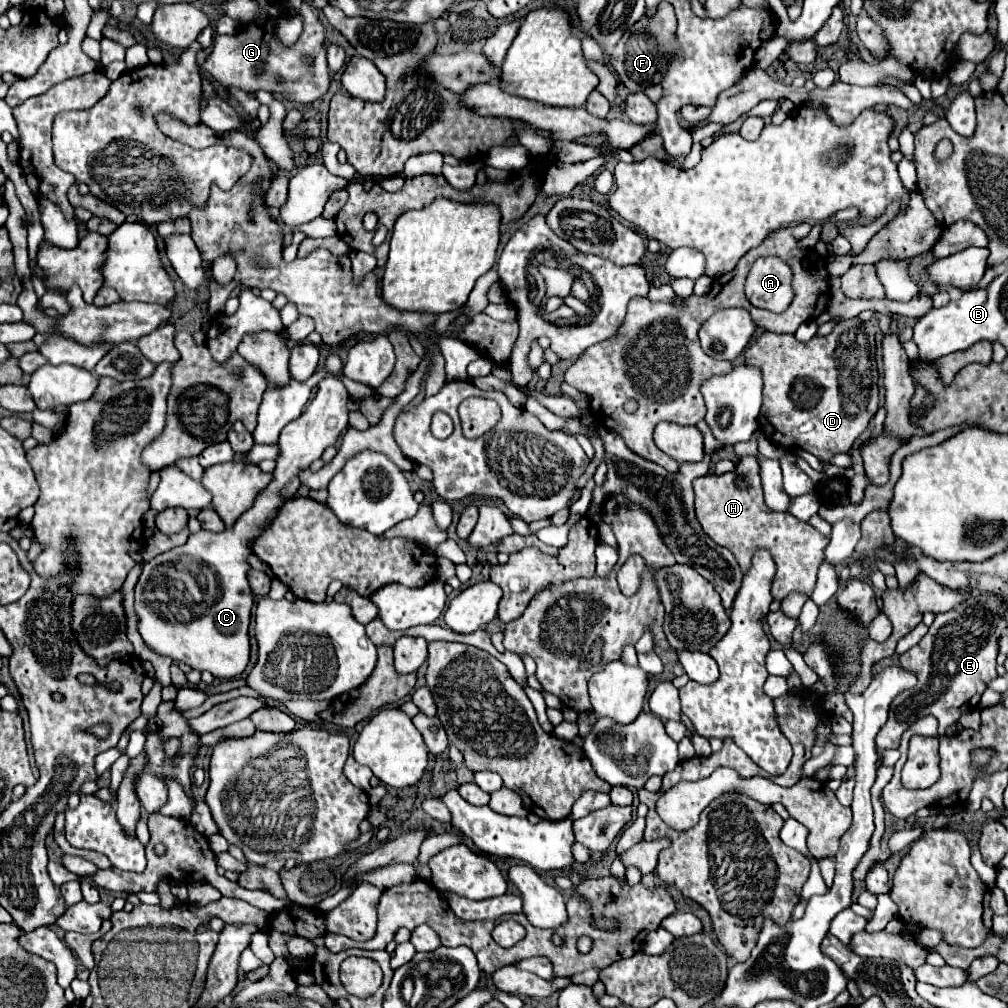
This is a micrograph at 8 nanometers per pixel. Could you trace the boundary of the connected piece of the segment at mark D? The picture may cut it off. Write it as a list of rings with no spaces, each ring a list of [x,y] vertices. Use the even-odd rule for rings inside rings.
[[[848,318],[848,320],[842,320],[834,326],[834,330],[828,334],[828,336],[814,336],[812,340],[808,342],[798,342],[794,338],[794,334],[774,334],[774,332],[762,332],[762,336],[744,352],[746,356],[746,362],[748,364],[756,364],[760,362],[762,366],[762,374],[764,374],[764,404],[762,404],[762,412],[760,412],[760,430],[762,434],[776,446],[782,446],[782,448],[802,448],[802,450],[808,450],[810,454],[818,456],[820,460],[830,460],[832,456],[840,454],[840,452],[848,452],[856,438],[868,428],[868,422],[874,418],[876,410],[880,408],[880,398],[878,398],[878,370],[876,370],[876,328],[872,322],[862,322],[860,318]]]

